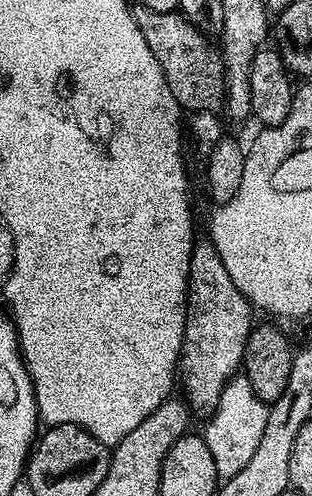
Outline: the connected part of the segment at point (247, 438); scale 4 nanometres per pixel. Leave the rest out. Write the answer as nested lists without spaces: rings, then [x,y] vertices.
[[[236,376],[227,383],[214,414],[206,419],[205,431],[209,452],[213,452],[213,464],[217,464],[220,479],[237,476],[237,472],[241,472],[241,468],[249,464],[253,452],[257,452],[257,444],[261,444],[261,436],[265,436],[268,409],[268,403],[251,393],[247,377]]]

